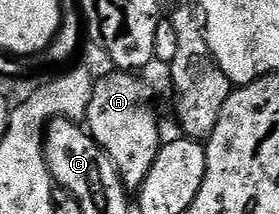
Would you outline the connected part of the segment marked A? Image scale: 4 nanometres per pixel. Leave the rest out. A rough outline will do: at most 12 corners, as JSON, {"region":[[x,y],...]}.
{"region":[[128,71],[92,86],[88,134],[138,191],[162,144]]}

